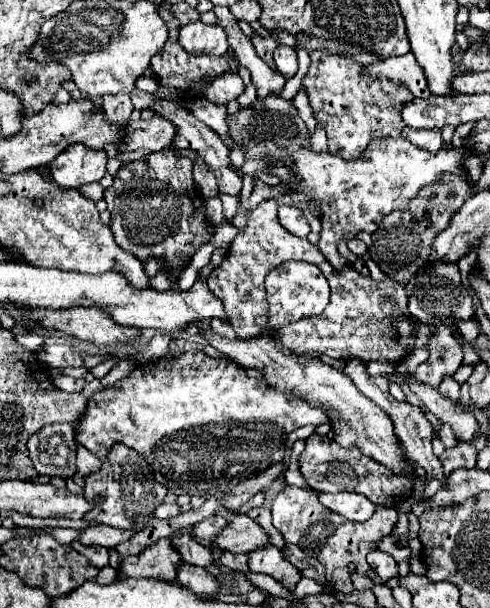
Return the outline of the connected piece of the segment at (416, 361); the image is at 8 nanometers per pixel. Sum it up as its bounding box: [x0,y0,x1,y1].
[395,349,429,376]

